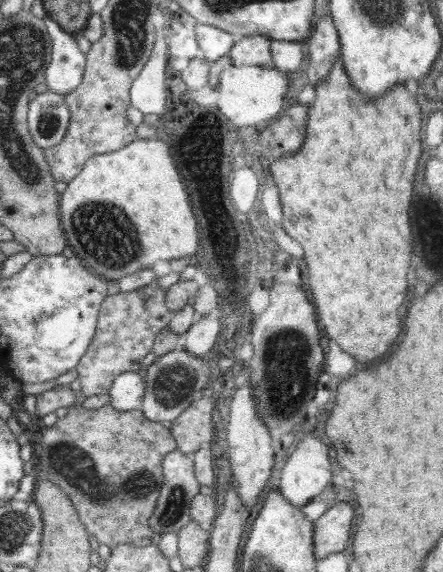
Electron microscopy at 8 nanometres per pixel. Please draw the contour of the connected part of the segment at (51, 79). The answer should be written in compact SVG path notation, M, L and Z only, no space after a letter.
M46 16L43 18L45 26L47 27L48 35L52 42L50 64L46 67L45 84L48 86L50 92L58 93L66 96L66 94L76 89L83 81L83 74L85 73L86 56L77 46L77 41L64 31L56 21Z

